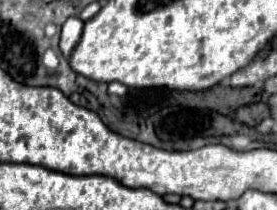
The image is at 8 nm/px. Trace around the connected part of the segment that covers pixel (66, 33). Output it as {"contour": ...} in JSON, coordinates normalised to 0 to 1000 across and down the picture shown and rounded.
{"contour":[[[242,86],[242,105],[220,133],[220,181],[213,181],[213,229],[227,267],[249,267],[264,248],[264,219],[285,200],[300,143],[300,105],[285,86]]]}

